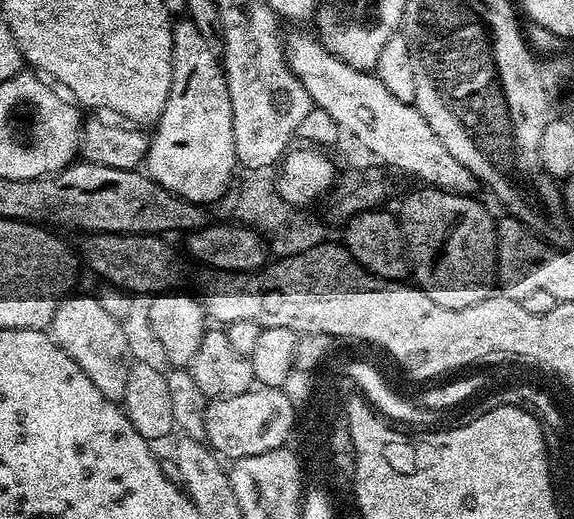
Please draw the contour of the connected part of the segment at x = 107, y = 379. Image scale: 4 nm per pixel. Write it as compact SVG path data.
M66 295L58 300L57 309L48 326L48 333L66 354L95 382L99 394L108 400L124 401L127 374L131 367L127 335L120 319L103 310L100 299L94 296Z

